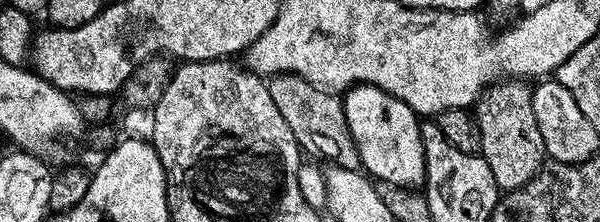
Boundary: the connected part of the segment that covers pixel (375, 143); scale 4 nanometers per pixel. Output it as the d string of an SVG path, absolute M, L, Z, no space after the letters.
M357 84L343 93L348 133L358 150L360 168L373 181L393 184L396 188L416 190L424 183L426 154L420 133L421 117L386 90L369 84Z

